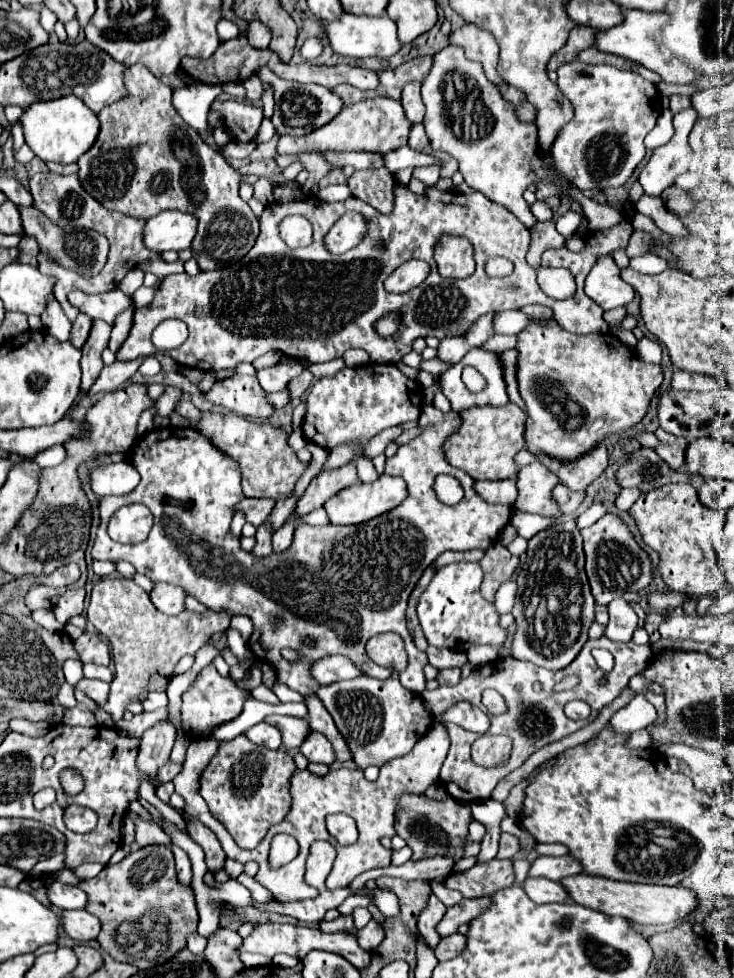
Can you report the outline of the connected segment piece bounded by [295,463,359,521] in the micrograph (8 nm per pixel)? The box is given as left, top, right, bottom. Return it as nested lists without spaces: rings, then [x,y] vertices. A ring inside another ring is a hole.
[[[347,463],[335,471],[325,471],[321,475],[317,475],[311,481],[311,485],[305,489],[303,497],[299,499],[299,503],[295,507],[295,519],[299,521],[301,517],[311,513],[313,509],[323,507],[325,501],[329,501],[341,489],[357,485],[357,483],[359,483],[359,477],[357,477],[357,471],[351,463]]]

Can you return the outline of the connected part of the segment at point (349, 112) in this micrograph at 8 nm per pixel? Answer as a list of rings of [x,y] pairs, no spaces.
[[[375,97],[359,101],[351,107],[343,107],[339,117],[331,121],[327,127],[309,133],[307,137],[279,137],[277,155],[299,155],[311,151],[373,151],[373,153],[389,153],[403,145],[407,145],[411,123],[407,121],[403,107],[399,101],[389,97]]]

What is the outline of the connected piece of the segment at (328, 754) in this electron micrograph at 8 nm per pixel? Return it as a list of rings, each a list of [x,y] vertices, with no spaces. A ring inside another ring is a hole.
[[[311,731],[311,737],[307,737],[307,741],[301,745],[299,751],[307,757],[309,763],[325,763],[325,765],[335,763],[335,751],[331,743],[317,731]]]

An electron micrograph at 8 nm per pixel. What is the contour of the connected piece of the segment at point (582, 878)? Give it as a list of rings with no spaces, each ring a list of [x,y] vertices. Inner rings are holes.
[[[585,873],[567,877],[561,883],[565,885],[565,889],[569,891],[569,895],[575,903],[591,907],[595,911],[603,911],[607,915],[619,915],[631,923],[643,923],[643,925],[667,925],[667,923],[681,921],[689,913],[693,913],[699,905],[695,891],[685,889],[681,885],[621,883],[621,881],[611,881],[605,877],[593,877],[593,875],[585,875]]]

